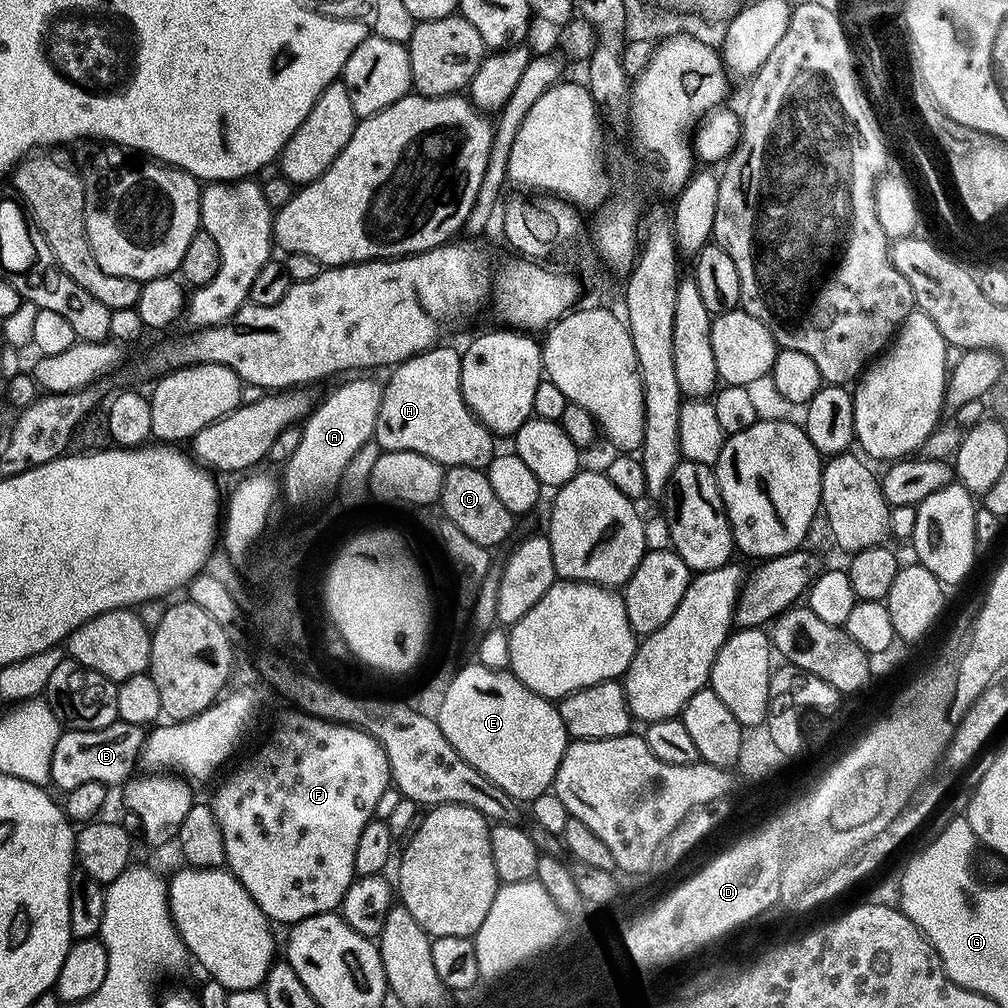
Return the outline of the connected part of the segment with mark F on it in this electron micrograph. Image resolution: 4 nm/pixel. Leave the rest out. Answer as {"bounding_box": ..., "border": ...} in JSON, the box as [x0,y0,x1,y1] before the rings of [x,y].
{"bounding_box":[210,710,392,926],"border":[[[291,710],[284,712],[276,720],[268,741],[245,762],[241,768],[236,768],[220,784],[220,789],[210,797],[210,803],[214,812],[214,818],[222,830],[222,842],[224,843],[224,859],[227,871],[239,880],[245,890],[254,898],[254,902],[263,910],[269,921],[276,920],[283,926],[297,924],[311,916],[317,916],[323,912],[339,909],[344,901],[346,890],[356,876],[356,851],[358,850],[358,838],[362,838],[362,830],[377,815],[376,807],[384,796],[384,791],[390,788],[392,771],[388,765],[386,750],[369,732],[362,728],[351,728],[348,724],[335,724],[329,720],[319,720],[306,712]]]}

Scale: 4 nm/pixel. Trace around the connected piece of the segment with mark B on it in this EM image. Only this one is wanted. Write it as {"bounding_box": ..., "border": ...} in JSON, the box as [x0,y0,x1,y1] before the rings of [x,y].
{"bounding_box":[51,722,145,794],"border":[[[123,722],[93,732],[61,731],[52,755],[51,783],[57,784],[64,794],[74,790],[74,786],[79,784],[123,785],[141,763],[141,748],[144,747],[145,737],[145,733],[139,727]]]}

